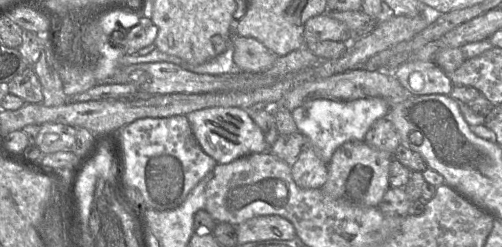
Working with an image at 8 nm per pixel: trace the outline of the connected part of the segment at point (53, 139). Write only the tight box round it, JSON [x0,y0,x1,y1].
[35,123,76,154]

